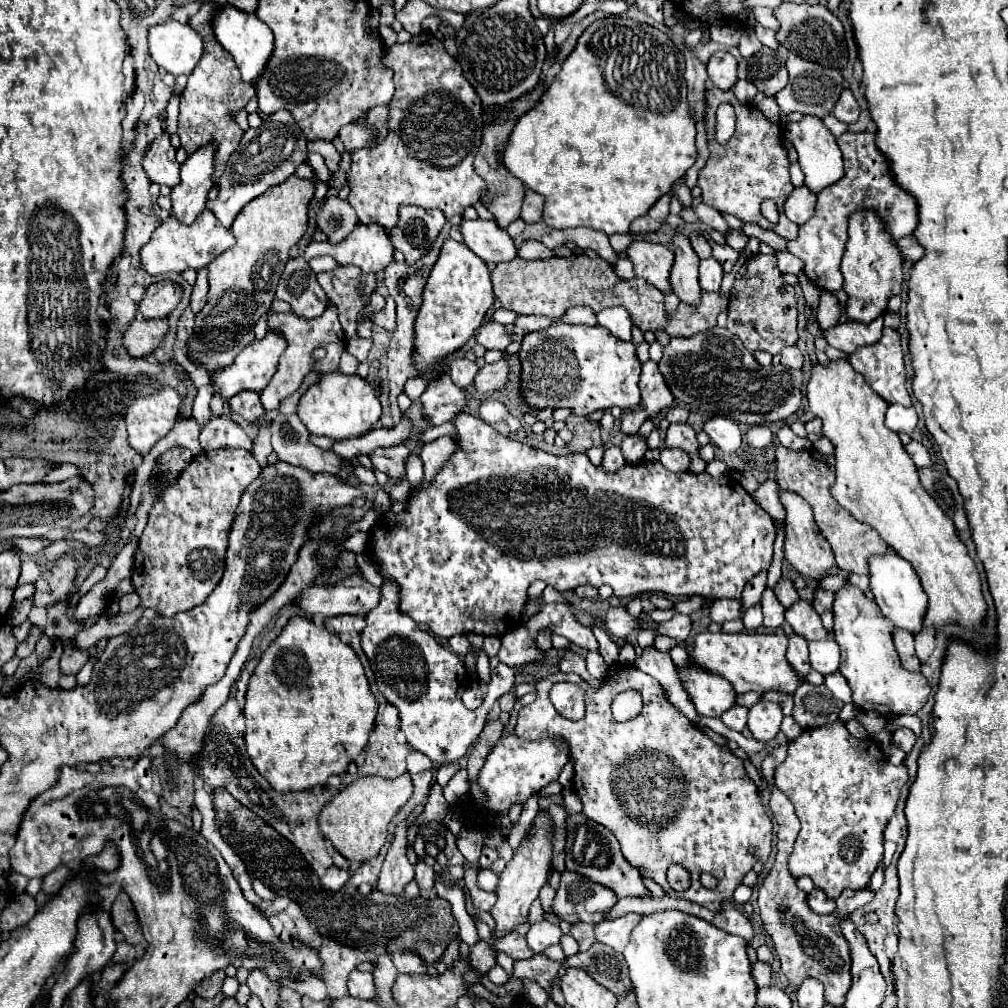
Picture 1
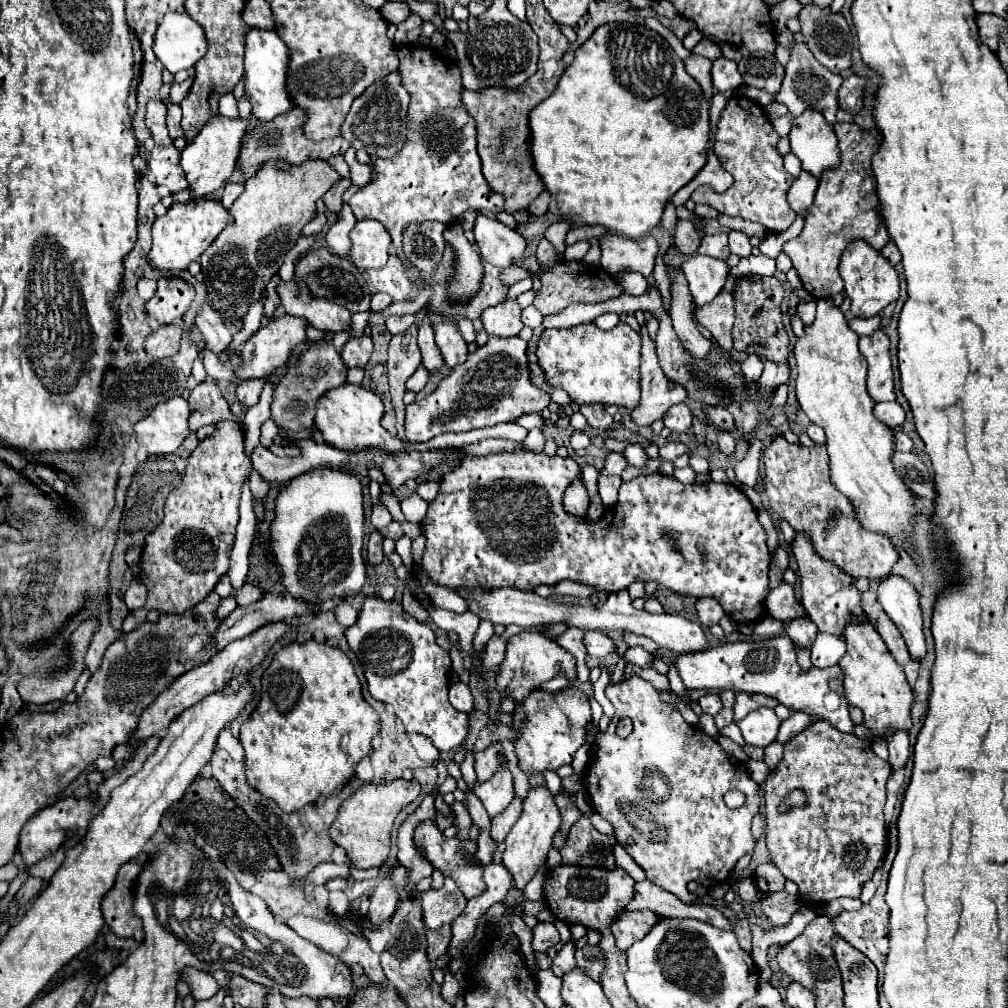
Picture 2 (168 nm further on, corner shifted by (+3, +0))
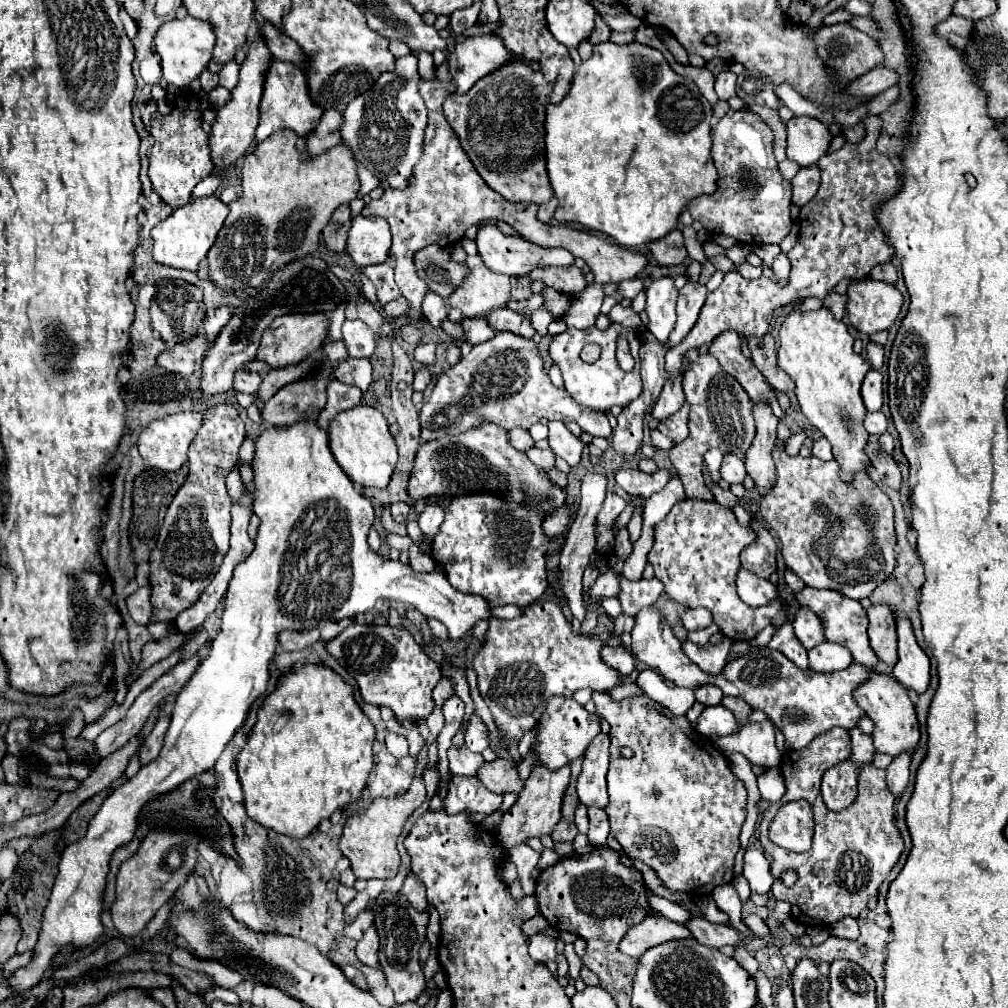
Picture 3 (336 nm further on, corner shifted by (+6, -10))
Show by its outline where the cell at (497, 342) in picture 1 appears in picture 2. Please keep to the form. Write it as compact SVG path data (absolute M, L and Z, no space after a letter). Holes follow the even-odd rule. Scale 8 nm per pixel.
M515 299L503 301L495 307L489 307L483 311L481 321L485 325L487 335L499 335L499 337L515 337L521 329L521 307Z

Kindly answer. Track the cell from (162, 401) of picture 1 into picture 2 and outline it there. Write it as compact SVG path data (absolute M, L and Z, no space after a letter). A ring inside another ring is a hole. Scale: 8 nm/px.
M181 397L159 403L149 417L135 425L139 445L143 445L151 455L167 455L177 451L177 447L191 433L189 415L189 403Z

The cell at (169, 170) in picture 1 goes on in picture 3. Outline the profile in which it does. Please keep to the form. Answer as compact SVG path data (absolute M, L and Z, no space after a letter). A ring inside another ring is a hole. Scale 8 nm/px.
M174 109L170 115L160 113L152 115L150 135L154 137L154 145L150 153L148 177L152 181L154 191L172 209L186 205L192 199L190 193L194 185L212 173L212 161L208 161L208 135L202 131L200 123L202 123L200 111L182 113L180 109Z

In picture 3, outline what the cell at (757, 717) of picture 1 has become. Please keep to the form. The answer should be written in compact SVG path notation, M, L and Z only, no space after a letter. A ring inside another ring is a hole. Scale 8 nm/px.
M772 721L748 723L736 735L720 737L716 745L724 755L742 753L756 765L778 767L780 753L774 745L774 733L776 733L776 727Z

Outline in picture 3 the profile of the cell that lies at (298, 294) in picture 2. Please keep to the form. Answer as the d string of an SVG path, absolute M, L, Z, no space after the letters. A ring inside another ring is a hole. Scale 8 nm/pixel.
M360 319L344 321L342 335L344 335L342 341L344 341L350 357L370 357L374 353L376 333Z

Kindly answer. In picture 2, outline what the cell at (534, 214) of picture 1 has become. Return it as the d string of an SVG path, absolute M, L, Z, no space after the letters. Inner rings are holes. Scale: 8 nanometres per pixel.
M543 191L533 203L531 203L531 207L529 207L529 211L531 211L531 215L533 217L539 217L539 215L545 215L547 213L547 207L549 207L549 201L551 201L551 197L549 197L549 191Z

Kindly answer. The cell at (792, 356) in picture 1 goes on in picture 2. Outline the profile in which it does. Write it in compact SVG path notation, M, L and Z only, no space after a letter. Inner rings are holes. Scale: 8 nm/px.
M765 361L765 369L759 379L759 389L761 389L765 405L769 405L767 401L771 399L771 391L775 391L775 387L783 385L787 379L789 379L789 365L787 363Z

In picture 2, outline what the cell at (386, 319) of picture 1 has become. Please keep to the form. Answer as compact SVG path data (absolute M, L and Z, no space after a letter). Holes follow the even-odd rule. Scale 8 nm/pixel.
M401 315L401 317L387 317L387 329L389 329L389 333L403 333L407 327L411 327L413 325L413 321L415 321L415 315Z

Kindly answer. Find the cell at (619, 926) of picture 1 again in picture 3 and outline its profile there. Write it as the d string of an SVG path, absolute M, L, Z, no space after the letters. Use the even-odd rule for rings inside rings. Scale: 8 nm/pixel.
M662 915L656 917L644 917L642 923L632 925L628 933L620 941L620 951L628 957L640 957L646 949L672 941L672 939L684 939L690 937L688 929L684 925L674 923Z

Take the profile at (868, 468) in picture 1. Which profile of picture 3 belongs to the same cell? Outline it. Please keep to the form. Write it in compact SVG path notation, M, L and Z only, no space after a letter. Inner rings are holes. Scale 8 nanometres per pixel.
M818 309L810 313L790 311L780 327L778 365L794 379L796 399L804 417L830 441L834 459L840 465L840 479L852 483L856 473L868 473L872 461L866 455L868 431L864 429L866 407L860 385L870 363L852 351L854 337L844 321L836 321L830 311Z

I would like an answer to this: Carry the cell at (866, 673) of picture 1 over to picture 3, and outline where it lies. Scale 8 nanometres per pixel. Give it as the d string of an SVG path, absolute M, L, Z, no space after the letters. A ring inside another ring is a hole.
M872 669L868 681L860 683L854 689L852 697L858 703L858 707L874 721L872 739L874 739L874 747L878 753L886 753L890 757L896 757L902 751L908 751L908 753L914 751L914 747L920 739L920 727L918 727L914 703L910 701L906 689L902 685L898 685L898 681L892 675L884 675L880 671Z

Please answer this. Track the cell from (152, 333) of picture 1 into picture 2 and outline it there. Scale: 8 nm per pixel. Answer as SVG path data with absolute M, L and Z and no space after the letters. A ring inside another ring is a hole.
M171 323L167 327L159 327L147 341L145 351L157 359L173 357L179 353L179 343L183 335L183 323Z

